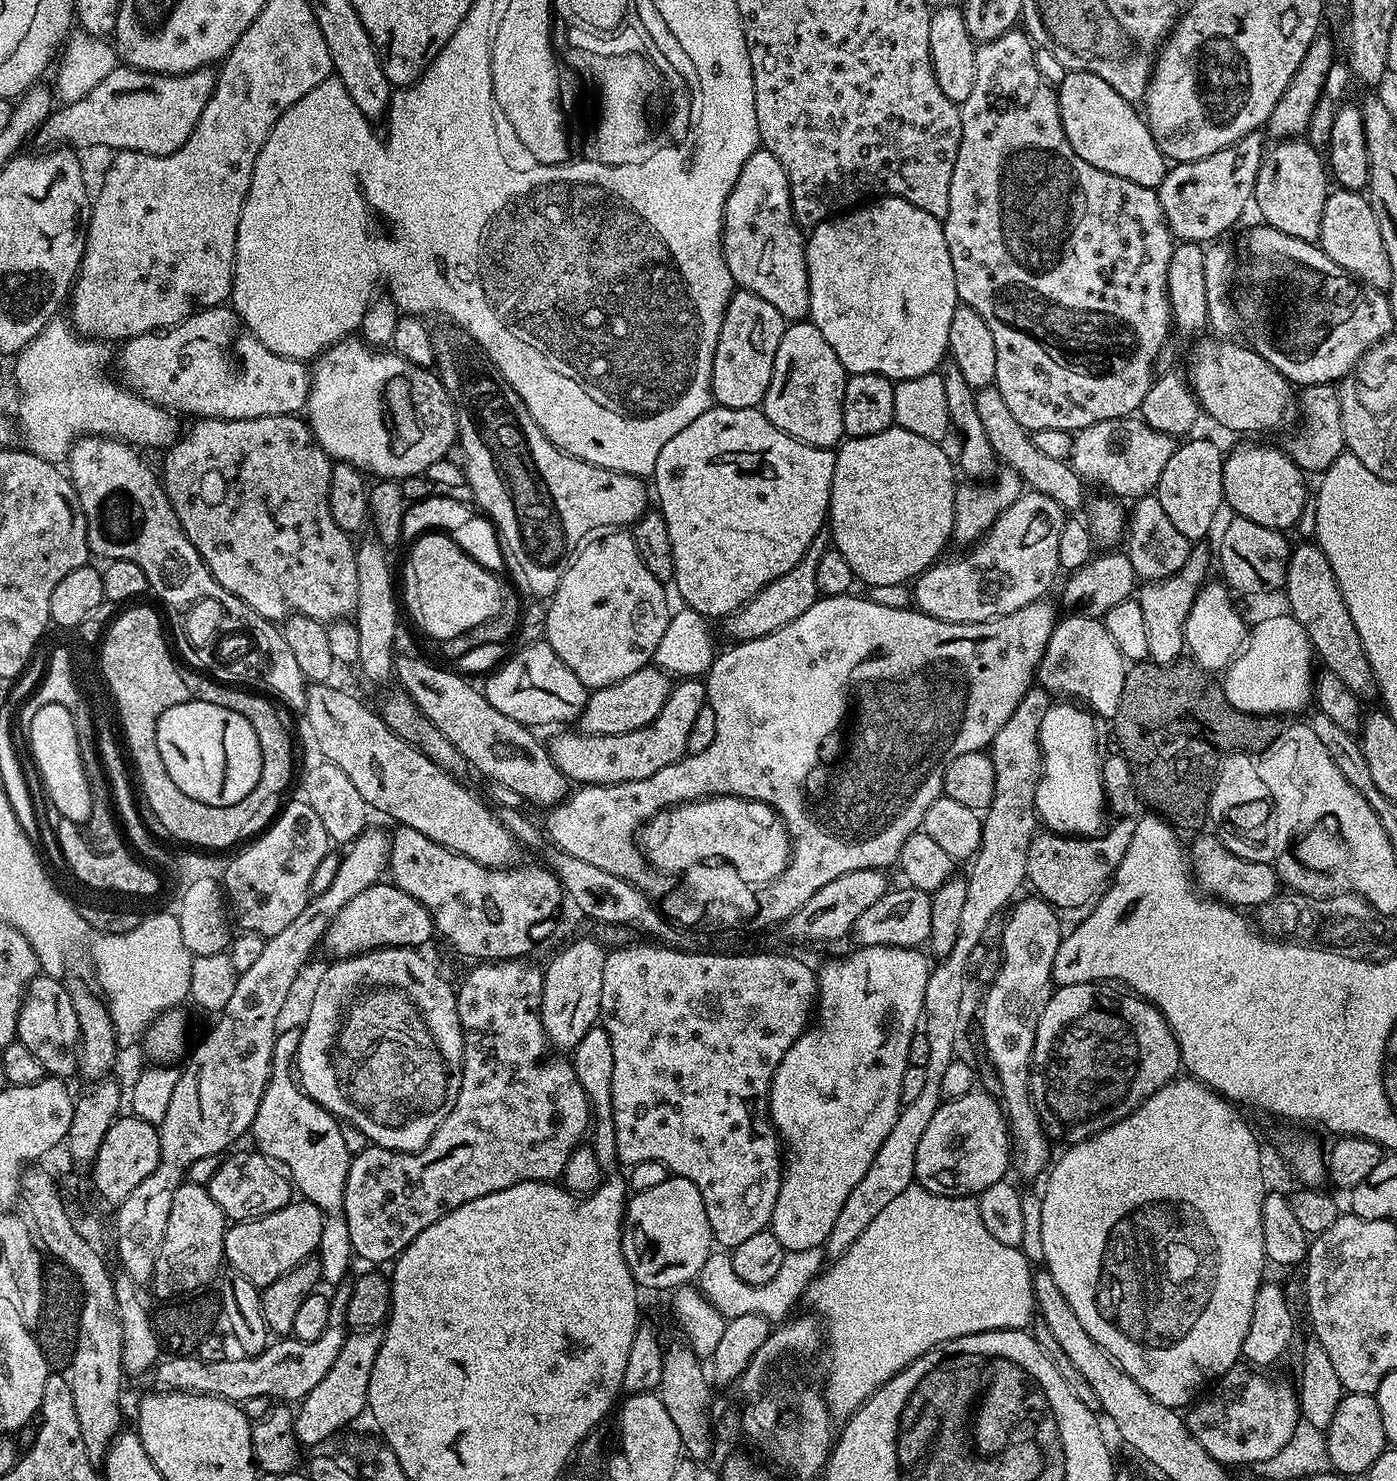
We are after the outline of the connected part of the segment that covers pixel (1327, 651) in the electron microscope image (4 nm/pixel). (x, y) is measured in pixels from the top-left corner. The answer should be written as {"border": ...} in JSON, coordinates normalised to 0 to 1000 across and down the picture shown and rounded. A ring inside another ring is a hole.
{"border":[[[938,367],[931,367],[928,370],[927,368],[924,371],[922,389],[918,398],[918,402],[922,402],[921,413],[933,423],[944,448],[946,446],[950,453],[958,455],[958,458],[961,458],[971,470],[984,471],[986,467],[985,458],[978,444],[978,439],[975,439],[975,431],[972,431],[969,417],[966,417],[966,412],[963,412],[961,398],[958,398],[958,393],[955,390],[955,385],[952,385],[949,374],[944,367]]]}

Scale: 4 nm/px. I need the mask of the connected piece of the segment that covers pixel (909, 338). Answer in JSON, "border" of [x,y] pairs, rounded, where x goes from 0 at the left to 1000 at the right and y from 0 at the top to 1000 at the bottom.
{"border":[[[642,132],[624,134],[609,142],[594,146],[585,151],[578,157],[576,171],[580,196],[580,207],[578,207],[580,218],[586,220],[586,223],[588,223],[588,228],[591,228],[591,231],[594,231],[594,236],[600,239],[600,244],[603,244],[605,252],[611,254],[631,253],[635,257],[641,258],[649,255],[657,255],[660,253],[666,253],[672,249],[674,244],[676,242],[679,238],[680,217],[683,215],[683,209],[686,207],[683,180],[680,180],[680,169],[677,169],[677,158],[674,149],[669,147],[669,144],[663,144],[663,142],[657,142],[657,139]]]}

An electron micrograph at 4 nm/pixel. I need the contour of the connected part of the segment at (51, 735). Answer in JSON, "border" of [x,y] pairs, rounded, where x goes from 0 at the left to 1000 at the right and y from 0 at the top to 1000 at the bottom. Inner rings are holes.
{"border":[[[36,475],[31,477],[21,488],[20,502],[23,505],[23,512],[31,528],[34,542],[39,546],[42,553],[49,553],[53,557],[62,557],[66,552],[64,531],[59,520],[59,513],[56,509],[56,498],[53,493],[53,485],[47,477]]]}

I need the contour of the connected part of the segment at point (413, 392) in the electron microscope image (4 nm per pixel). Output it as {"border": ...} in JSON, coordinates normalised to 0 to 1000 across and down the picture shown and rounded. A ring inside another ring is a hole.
{"border":[[[247,228],[233,235],[228,240],[226,241],[222,248],[223,253],[223,263],[220,267],[219,273],[219,286],[223,289],[225,296],[233,304],[233,307],[238,309],[238,311],[245,313],[252,313],[254,316],[266,320],[267,322],[273,324],[288,325],[292,321],[299,321],[306,319],[306,316],[310,312],[319,310],[321,307],[323,302],[326,303],[328,300],[326,291],[328,285],[326,284],[326,275],[324,273],[323,267],[318,262],[314,253],[309,248],[303,248],[297,246],[296,244],[291,244],[291,242],[286,240],[281,236],[273,236],[271,234],[267,234],[260,228]]]}

